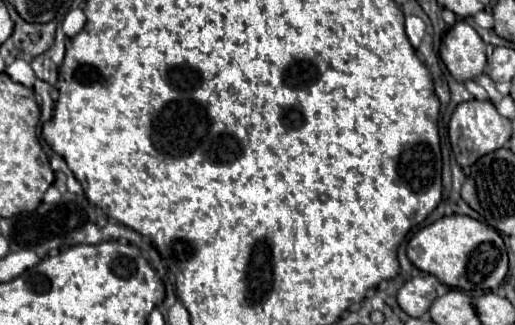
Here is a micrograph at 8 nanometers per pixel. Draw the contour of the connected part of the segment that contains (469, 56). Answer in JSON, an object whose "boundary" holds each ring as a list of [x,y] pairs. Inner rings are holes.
{"boundary":[[[465,21],[455,23],[439,49],[443,63],[457,81],[467,81],[483,73],[485,69],[485,43],[479,33]]]}

